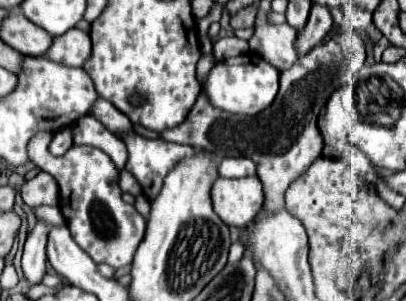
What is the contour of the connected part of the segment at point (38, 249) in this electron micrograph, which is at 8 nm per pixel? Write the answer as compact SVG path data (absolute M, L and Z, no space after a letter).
M37 222L33 232L27 236L25 248L23 248L23 274L27 282L31 284L41 284L43 276L47 274L47 230L49 226L45 222Z

